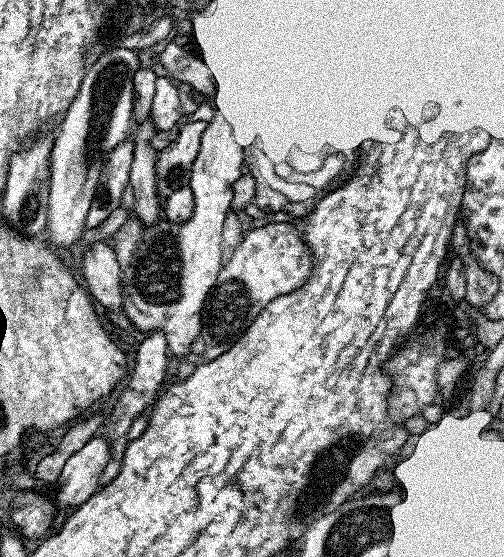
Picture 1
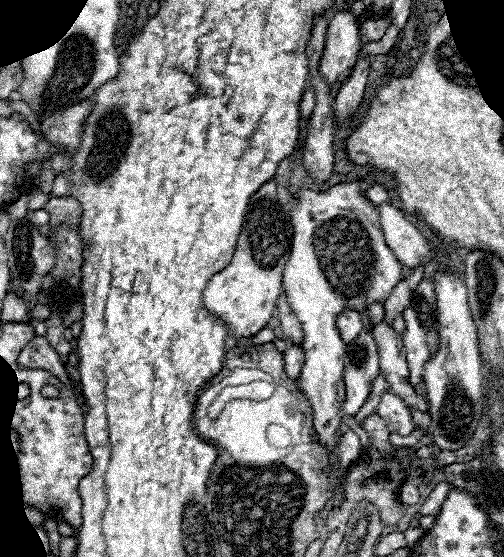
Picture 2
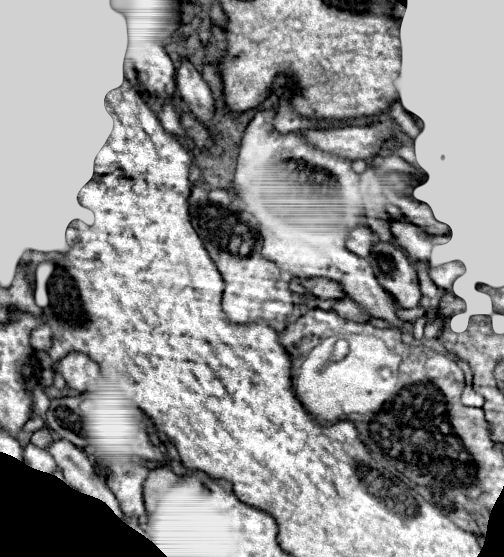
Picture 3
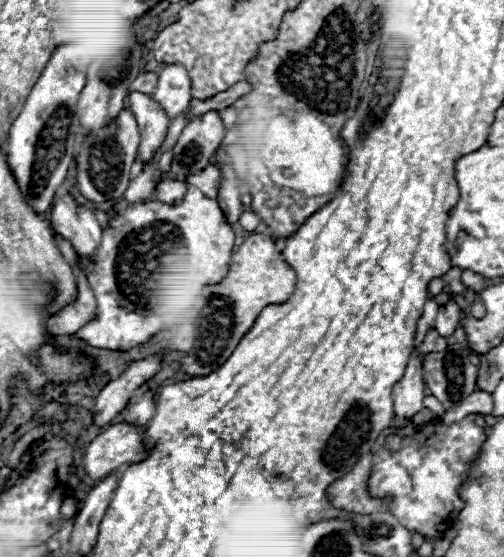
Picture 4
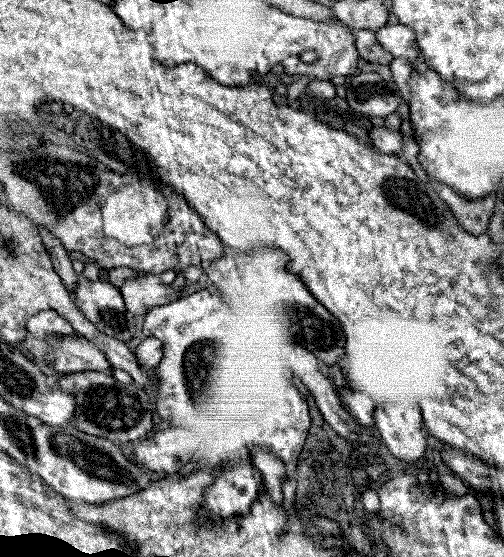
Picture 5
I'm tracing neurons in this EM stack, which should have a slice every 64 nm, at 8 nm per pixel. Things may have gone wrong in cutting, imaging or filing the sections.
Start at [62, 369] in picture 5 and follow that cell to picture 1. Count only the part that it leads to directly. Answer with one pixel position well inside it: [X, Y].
[143, 174]

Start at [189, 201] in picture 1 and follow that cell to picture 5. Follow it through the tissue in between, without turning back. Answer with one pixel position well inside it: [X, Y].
[149, 352]

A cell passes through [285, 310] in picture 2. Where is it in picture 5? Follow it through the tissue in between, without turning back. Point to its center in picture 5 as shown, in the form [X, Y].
[141, 292]

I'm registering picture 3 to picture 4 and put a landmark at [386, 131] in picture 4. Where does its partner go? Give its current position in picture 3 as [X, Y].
[332, 461]

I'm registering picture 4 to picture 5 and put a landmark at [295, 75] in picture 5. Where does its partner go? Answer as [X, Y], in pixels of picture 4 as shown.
[459, 295]

